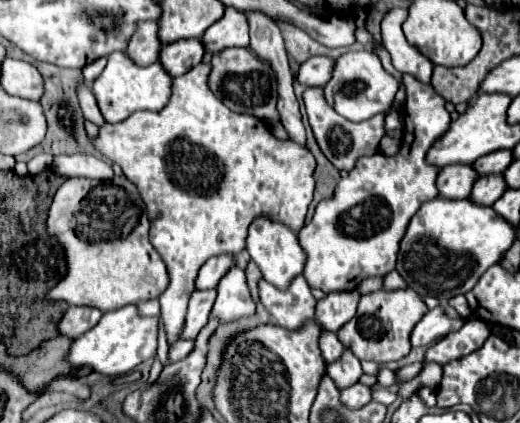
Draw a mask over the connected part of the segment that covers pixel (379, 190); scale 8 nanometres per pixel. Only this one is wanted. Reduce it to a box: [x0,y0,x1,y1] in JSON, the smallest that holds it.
[298,75,450,291]

